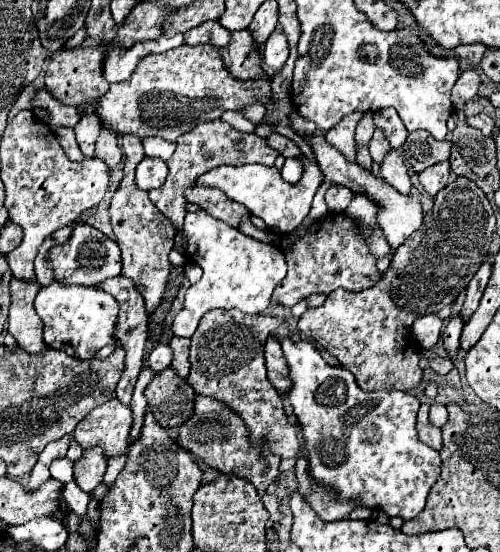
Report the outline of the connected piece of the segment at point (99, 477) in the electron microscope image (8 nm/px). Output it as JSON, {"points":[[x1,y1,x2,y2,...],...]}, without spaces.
{"points":[[91,447,91,451,83,451,83,459,75,461,75,483,83,491,91,491,89,487,95,487,103,481,107,469,107,459,99,447]]}

